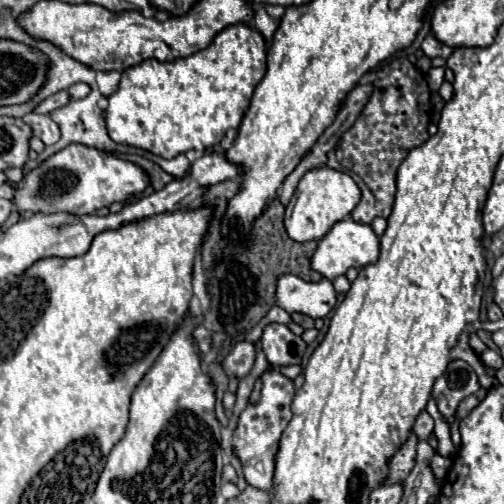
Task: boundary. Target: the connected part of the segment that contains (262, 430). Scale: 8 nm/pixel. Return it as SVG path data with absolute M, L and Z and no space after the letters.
M270 368L266 370L262 376L262 390L260 390L260 402L256 406L248 404L246 410L240 414L238 420L238 428L234 432L232 444L236 448L236 454L242 462L242 470L244 470L244 478L248 484L268 492L268 488L272 488L272 472L274 472L274 456L276 456L276 448L278 448L278 440L282 430L288 426L288 420L292 418L290 412L290 404L294 398L294 384L292 380L288 380L284 374L280 374L278 370Z

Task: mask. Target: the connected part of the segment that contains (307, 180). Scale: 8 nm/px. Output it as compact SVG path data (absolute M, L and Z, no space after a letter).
M328 166L314 168L302 176L292 196L292 202L286 206L284 216L286 232L296 242L322 240L326 232L332 228L332 224L350 216L350 212L356 208L358 202L360 202L360 188L346 172L338 172Z

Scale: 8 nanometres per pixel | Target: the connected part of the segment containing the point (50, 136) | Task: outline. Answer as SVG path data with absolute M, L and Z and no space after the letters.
M32 112L32 114L22 116L22 120L32 128L32 134L38 136L46 146L56 144L60 140L60 128L58 128L58 124L50 116Z

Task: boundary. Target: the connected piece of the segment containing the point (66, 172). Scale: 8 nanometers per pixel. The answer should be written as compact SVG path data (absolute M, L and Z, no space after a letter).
M70 144L60 152L48 156L34 170L24 174L22 184L12 192L12 204L20 216L26 214L56 214L66 212L72 216L94 214L114 202L128 202L148 186L146 174L132 162L120 160L104 150L84 144Z

